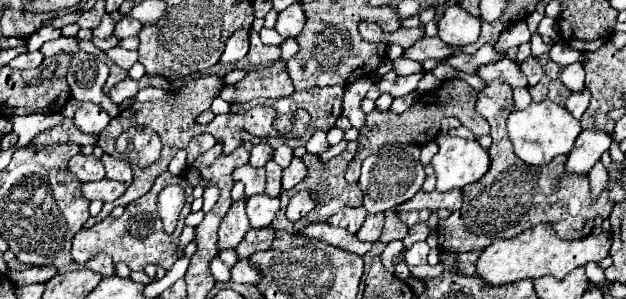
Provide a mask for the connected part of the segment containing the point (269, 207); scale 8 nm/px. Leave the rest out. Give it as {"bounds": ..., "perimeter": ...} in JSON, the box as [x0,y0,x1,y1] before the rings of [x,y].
{"bounds":[246,195,280,229],"perimeter":[[[252,195],[246,201],[246,213],[254,229],[268,227],[280,209],[280,201],[268,195]]]}

